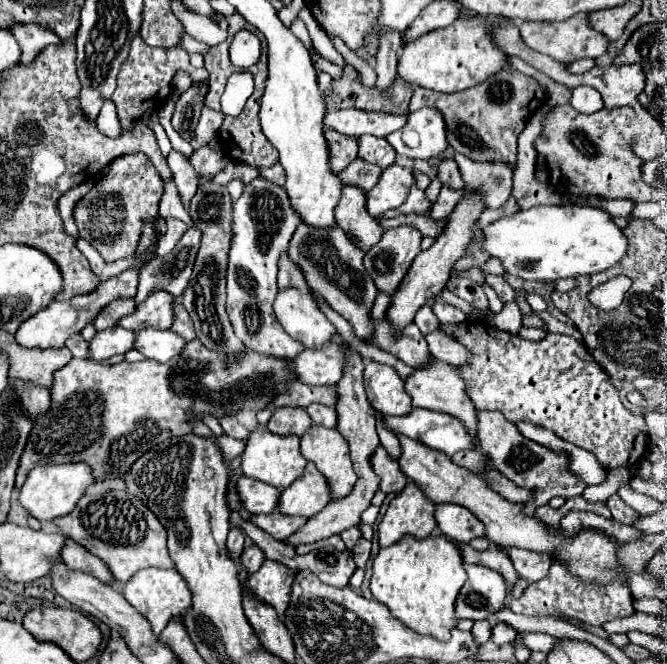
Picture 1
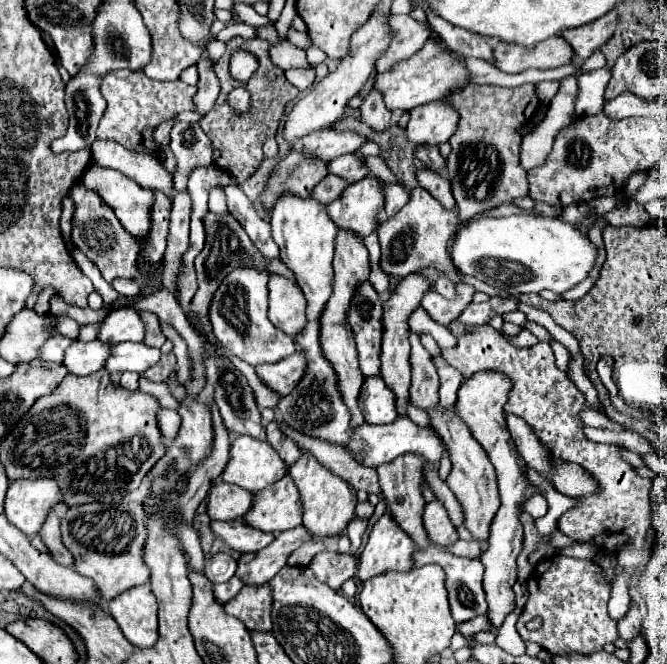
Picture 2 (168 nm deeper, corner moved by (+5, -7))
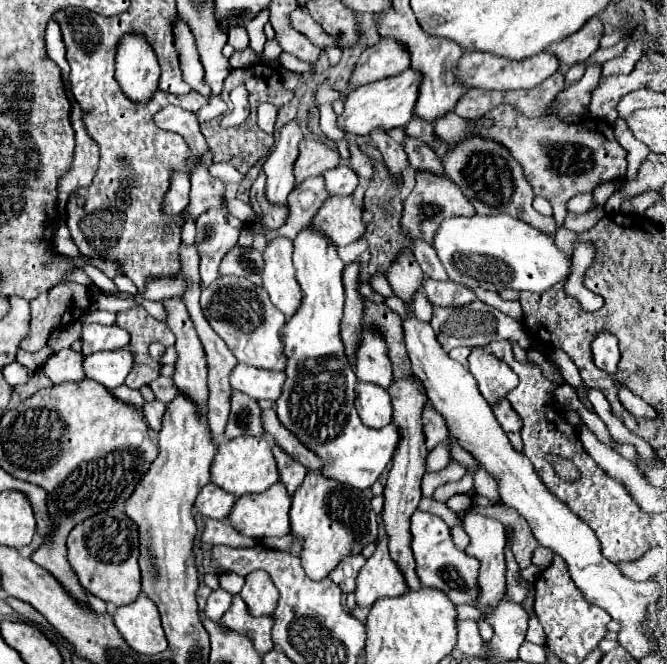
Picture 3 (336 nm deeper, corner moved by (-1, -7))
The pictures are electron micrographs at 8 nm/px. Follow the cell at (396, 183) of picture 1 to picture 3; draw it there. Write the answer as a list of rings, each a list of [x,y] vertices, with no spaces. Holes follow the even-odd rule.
[[[352,195],[328,197],[312,219],[312,225],[320,227],[320,231],[332,239],[332,243],[344,247],[364,235],[366,223],[362,219],[362,213],[364,209],[354,203]]]

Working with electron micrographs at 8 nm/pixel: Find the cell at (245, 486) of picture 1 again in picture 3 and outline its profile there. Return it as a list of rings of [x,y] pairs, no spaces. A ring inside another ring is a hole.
[[[208,483],[200,495],[196,497],[196,511],[200,511],[204,517],[210,517],[210,519],[218,519],[218,521],[224,521],[232,507],[236,503],[236,495],[228,493],[228,491],[222,491],[220,487],[216,487],[214,483]]]

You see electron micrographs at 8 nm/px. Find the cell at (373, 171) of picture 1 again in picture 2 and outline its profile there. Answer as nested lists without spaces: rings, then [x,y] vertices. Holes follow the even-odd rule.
[[[326,175],[312,191],[312,199],[318,199],[318,203],[328,205],[330,201],[334,201],[344,189],[346,189],[346,181],[338,179],[336,175]]]

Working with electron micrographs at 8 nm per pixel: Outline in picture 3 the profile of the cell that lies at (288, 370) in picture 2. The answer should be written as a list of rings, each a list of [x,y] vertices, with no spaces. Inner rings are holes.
[[[238,363],[230,375],[232,389],[244,391],[254,399],[270,399],[270,401],[276,401],[280,397],[284,381],[286,381],[284,371],[256,369],[246,363]]]

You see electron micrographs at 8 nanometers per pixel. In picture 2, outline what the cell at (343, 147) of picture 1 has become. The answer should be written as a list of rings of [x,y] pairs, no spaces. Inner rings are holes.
[[[290,151],[282,161],[278,161],[268,175],[266,191],[260,197],[260,203],[266,211],[274,209],[274,203],[280,195],[298,195],[308,197],[314,185],[326,177],[326,163],[316,159],[304,159],[302,151]]]

